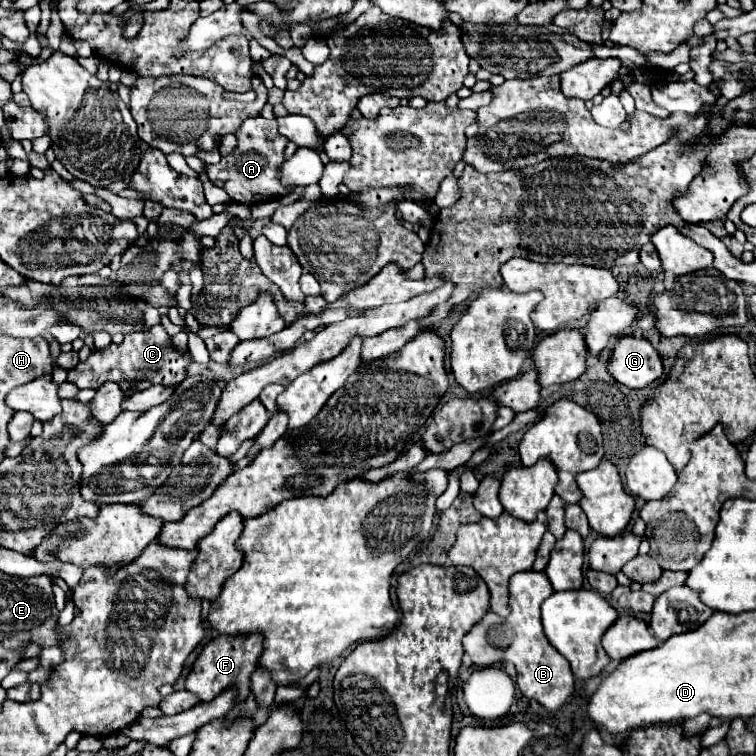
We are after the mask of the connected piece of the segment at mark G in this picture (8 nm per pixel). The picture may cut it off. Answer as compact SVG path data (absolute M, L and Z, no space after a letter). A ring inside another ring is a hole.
M625 335L613 347L607 371L629 389L643 389L663 375L663 363L647 339Z

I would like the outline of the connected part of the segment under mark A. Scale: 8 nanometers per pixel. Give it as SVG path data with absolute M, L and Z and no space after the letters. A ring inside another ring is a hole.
M249 117L239 127L237 147L225 155L217 165L205 165L205 175L213 185L219 185L231 201L243 203L243 205L257 205L267 199L275 199L285 195L287 191L279 183L279 167L283 163L283 151L287 145L287 139L277 133L277 121L275 119L263 119L263 117Z

